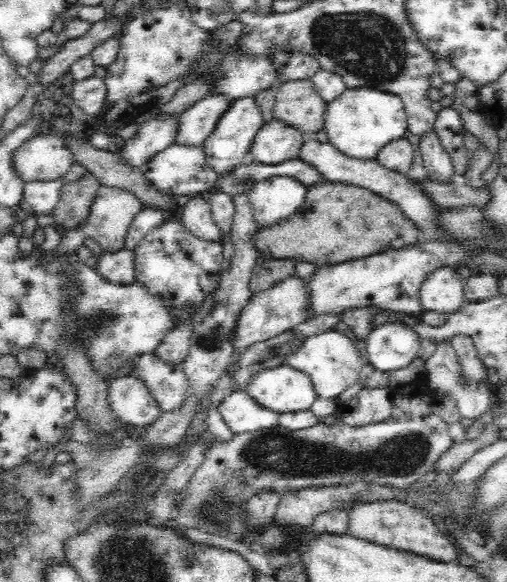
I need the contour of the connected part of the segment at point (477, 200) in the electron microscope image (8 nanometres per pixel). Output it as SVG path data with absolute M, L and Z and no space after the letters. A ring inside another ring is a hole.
M425 180L423 189L438 207L450 210L474 206L483 211L484 207L488 206L488 198L491 198L487 188L471 187L463 181L438 183Z

